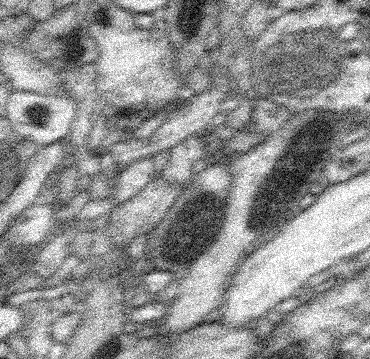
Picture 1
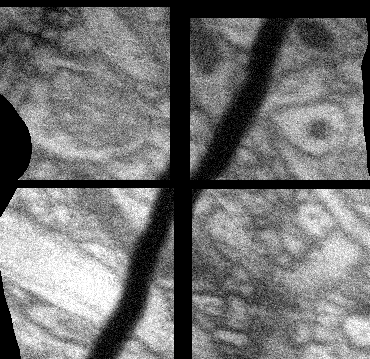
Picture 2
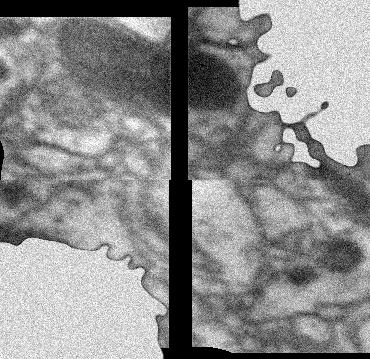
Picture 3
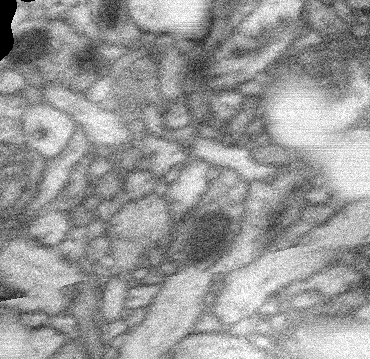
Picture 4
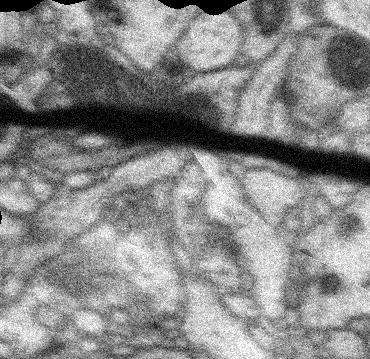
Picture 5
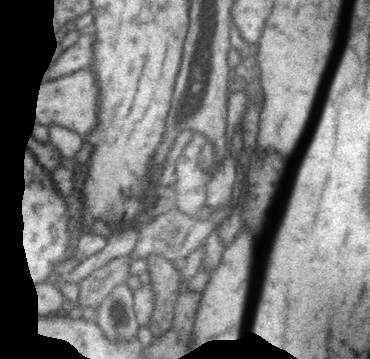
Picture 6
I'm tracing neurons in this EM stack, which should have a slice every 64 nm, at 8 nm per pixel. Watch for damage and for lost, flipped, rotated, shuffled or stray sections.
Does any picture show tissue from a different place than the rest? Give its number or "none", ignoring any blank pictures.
6

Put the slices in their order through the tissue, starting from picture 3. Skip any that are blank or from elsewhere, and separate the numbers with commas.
3, 5, 4, 2, 1

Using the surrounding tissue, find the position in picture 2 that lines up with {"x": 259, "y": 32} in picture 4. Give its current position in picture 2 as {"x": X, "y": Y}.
{"x": 119, "y": 37}

